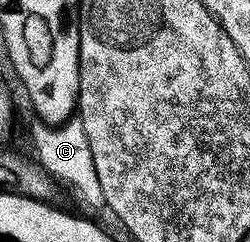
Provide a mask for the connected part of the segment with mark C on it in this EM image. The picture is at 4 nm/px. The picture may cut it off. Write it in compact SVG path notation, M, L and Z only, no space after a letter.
M75 116L61 126L50 126L47 122L34 120L30 126L30 138L38 153L36 162L42 166L55 183L67 186L78 197L86 210L103 209L106 206L104 192L100 188L100 176L96 176L96 164L92 161L92 148L88 148L88 136L84 133L81 117Z

